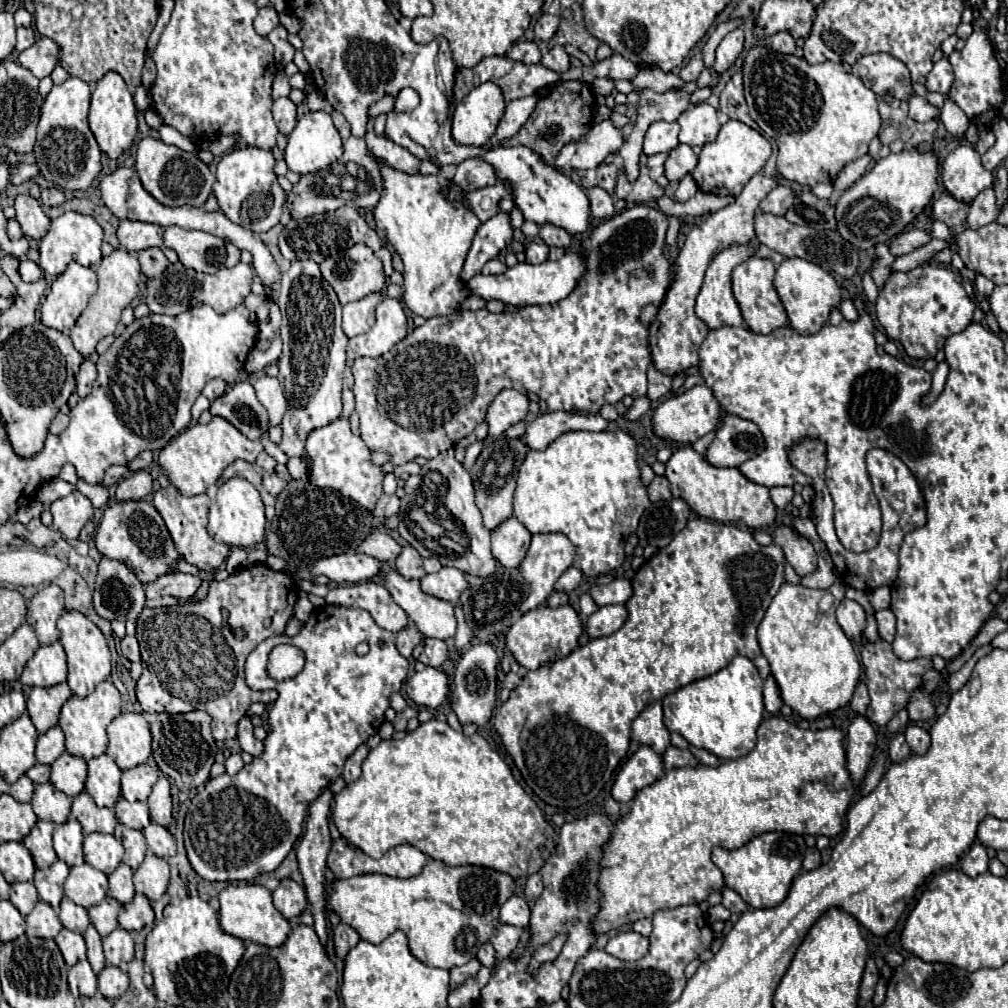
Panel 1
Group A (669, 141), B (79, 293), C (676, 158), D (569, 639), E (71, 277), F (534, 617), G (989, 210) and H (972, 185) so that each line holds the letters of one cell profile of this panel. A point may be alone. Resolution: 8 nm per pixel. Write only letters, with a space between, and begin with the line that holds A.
A
B E
C
D F
G
H

